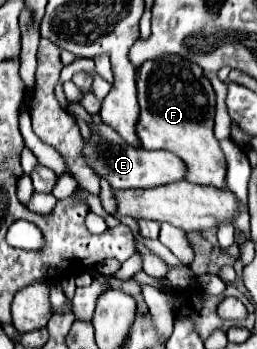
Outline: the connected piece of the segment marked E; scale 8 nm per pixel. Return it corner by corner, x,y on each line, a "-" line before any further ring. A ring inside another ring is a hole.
91,115
95,129
91,131
89,141
83,143
83,157
87,165
103,179
109,181
113,189
139,189
139,187
157,187
167,185
169,181
181,181
185,177
185,165
181,159
169,151
147,151
135,145
129,145
113,127
101,121
101,115

